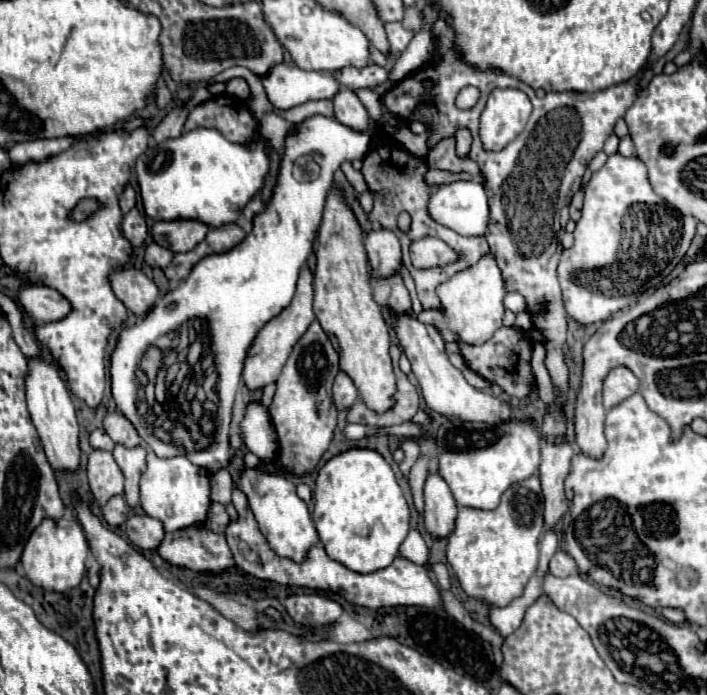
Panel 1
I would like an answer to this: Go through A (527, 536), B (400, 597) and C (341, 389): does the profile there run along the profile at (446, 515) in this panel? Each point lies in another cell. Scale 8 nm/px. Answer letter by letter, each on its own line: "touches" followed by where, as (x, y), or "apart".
A: touches (455, 523)
B: apart
C: apart

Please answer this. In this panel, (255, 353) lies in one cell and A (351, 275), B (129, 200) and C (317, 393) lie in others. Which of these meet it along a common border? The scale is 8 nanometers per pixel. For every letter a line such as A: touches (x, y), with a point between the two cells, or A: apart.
A: touches (313, 297)
B: apart
C: touches (292, 349)

